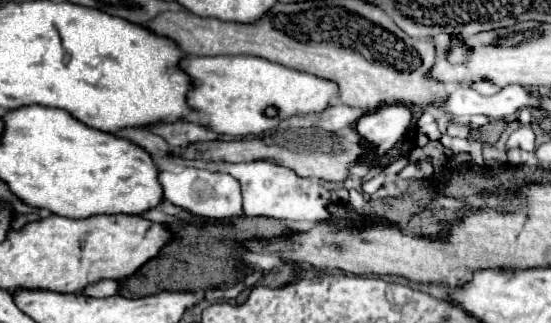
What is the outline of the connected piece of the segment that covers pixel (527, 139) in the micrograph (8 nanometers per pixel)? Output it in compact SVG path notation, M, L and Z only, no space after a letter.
M519 127L517 131L513 131L505 143L505 151L509 149L525 149L525 151L533 151L535 149L535 133L531 127Z

